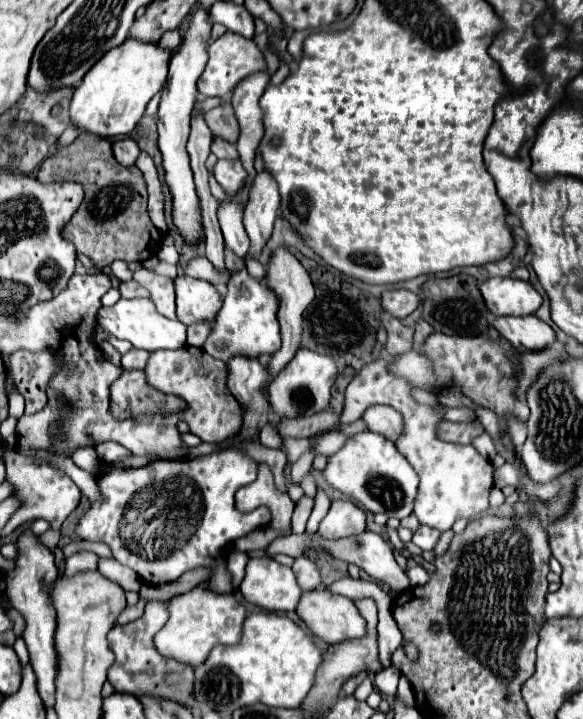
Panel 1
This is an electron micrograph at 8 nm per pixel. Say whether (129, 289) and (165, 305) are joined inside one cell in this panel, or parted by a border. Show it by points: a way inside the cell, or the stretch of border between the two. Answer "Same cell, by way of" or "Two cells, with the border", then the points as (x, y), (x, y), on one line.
Two cells, with the border (132, 279), (135, 280), (138, 284), (141, 284), (144, 288), (146, 288), (146, 290), (148, 290), (149, 297)

